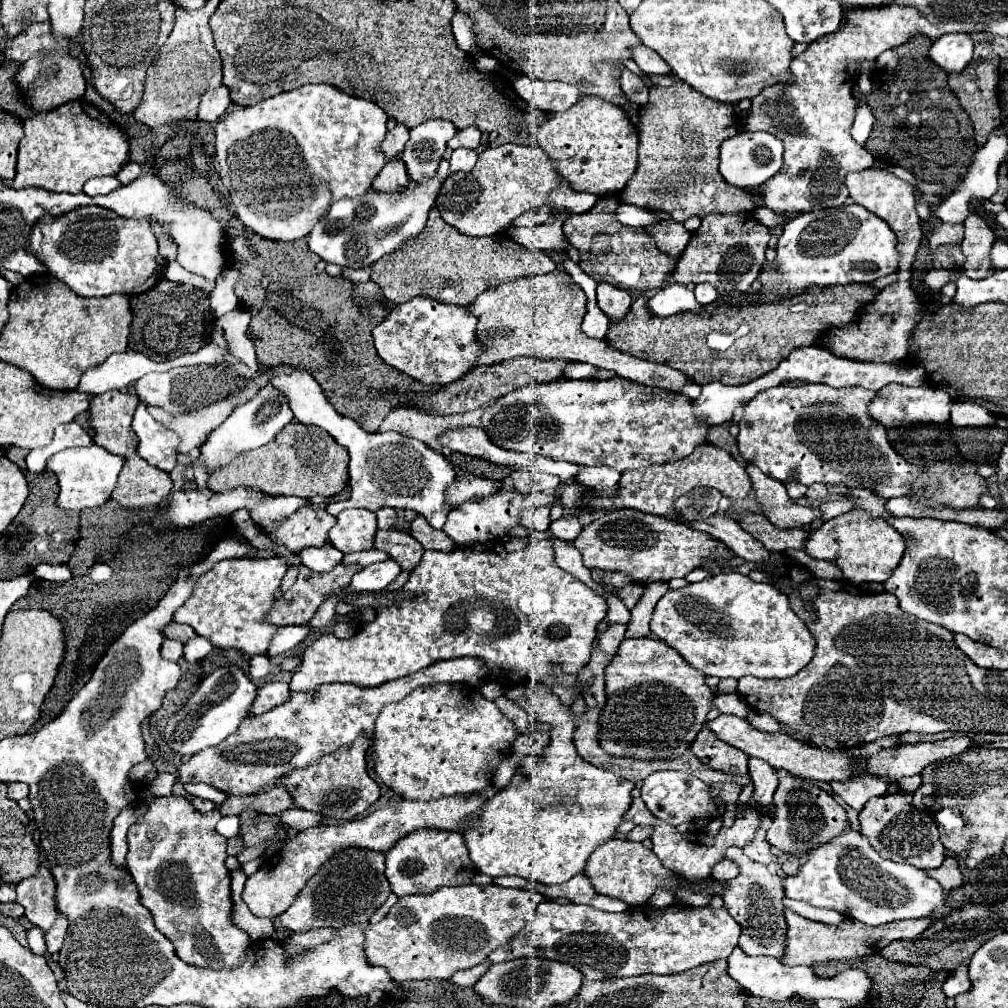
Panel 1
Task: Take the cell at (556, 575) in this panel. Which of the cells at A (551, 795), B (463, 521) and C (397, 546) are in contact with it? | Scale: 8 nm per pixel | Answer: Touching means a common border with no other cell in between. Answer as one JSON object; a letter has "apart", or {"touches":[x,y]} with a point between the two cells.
{"A":{"touches":[516,684]},"B":{"touches":[481,543]},"C":{"touches":[418,562]}}

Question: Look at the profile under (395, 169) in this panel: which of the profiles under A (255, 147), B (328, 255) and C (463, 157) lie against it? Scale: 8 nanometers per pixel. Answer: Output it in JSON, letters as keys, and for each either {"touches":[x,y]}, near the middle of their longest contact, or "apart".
{"A":{"touches":[378,173]},"B":{"touches":[389,192]},"C":"apart"}

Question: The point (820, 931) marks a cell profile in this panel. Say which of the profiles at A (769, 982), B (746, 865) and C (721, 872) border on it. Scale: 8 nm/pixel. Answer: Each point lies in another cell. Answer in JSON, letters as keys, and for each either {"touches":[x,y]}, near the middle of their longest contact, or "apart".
{"A":{"touches":[796,965]},"B":{"touches":[785,934]},"C":"apart"}

